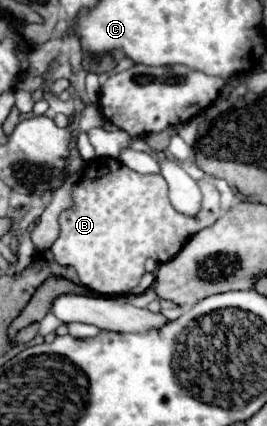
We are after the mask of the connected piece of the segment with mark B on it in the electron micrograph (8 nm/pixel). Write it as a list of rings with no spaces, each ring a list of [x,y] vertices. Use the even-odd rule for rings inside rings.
[[[94,160],[74,188],[74,206],[60,214],[60,236],[50,248],[54,260],[74,266],[80,282],[98,294],[128,294],[140,284],[148,258],[160,264],[172,260],[198,230],[212,226],[220,216],[218,190],[206,180],[198,186],[204,196],[202,210],[190,218],[172,208],[168,184],[160,174],[142,176],[118,160],[98,160],[98,164]]]

